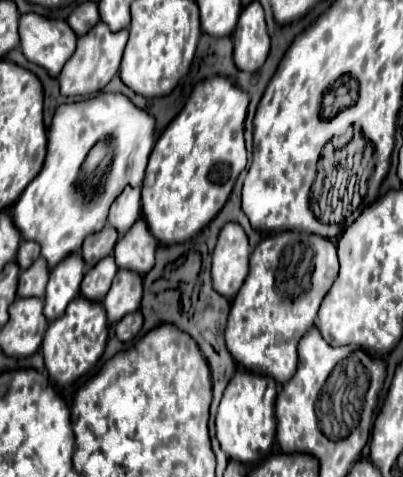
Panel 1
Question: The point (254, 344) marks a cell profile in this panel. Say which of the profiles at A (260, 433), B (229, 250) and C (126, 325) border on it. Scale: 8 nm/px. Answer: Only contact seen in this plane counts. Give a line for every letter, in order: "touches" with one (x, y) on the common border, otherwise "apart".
A: touches (260, 373)
B: touches (245, 277)
C: apart

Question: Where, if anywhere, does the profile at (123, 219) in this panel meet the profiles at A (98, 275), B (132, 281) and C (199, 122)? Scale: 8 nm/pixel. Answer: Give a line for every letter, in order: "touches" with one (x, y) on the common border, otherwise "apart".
A: apart
B: apart
C: touches (140, 202)

